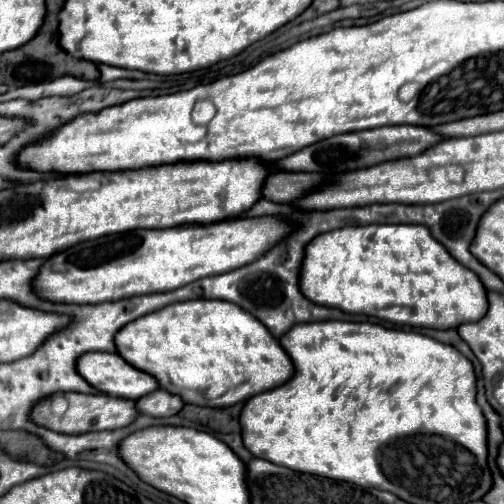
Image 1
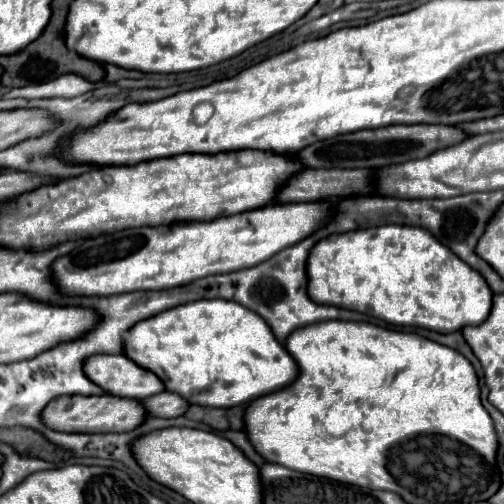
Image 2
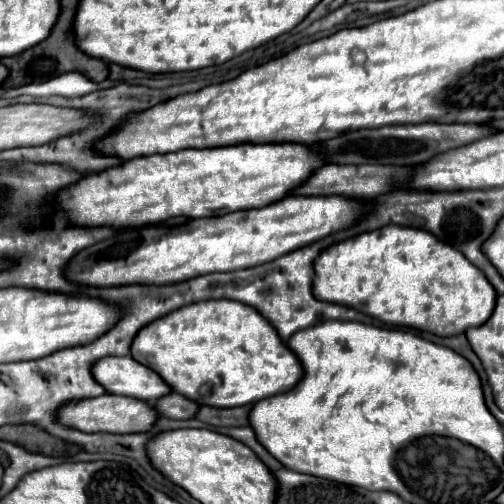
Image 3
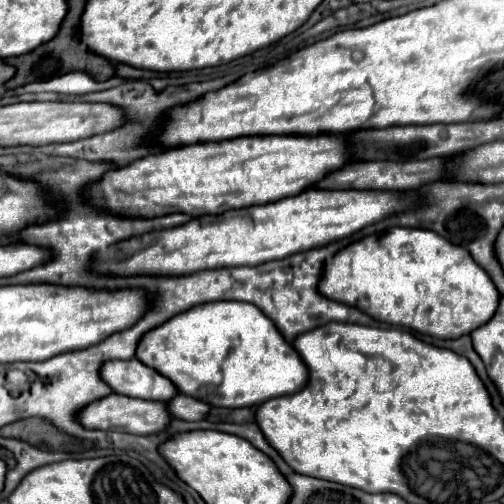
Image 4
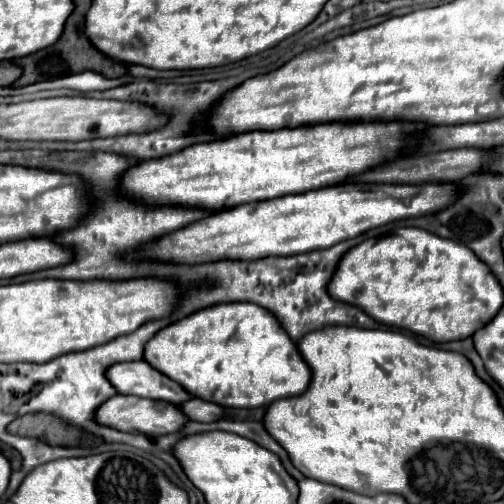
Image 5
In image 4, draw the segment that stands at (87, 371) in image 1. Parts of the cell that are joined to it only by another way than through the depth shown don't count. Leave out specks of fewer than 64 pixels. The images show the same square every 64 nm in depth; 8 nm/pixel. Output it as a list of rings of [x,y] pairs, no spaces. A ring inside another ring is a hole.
[[[108,360],[100,368],[100,378],[116,394],[178,394],[176,386],[140,360]]]

